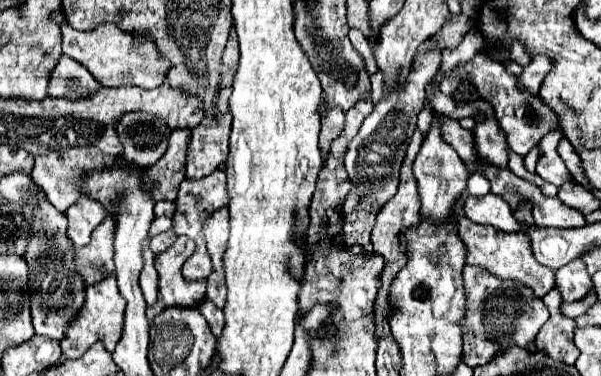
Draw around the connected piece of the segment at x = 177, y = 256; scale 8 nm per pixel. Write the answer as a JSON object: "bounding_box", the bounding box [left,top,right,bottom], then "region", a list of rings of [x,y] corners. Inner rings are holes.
{"bounding_box":[147,243,205,321],"region":[[[175,243],[155,257],[155,269],[159,273],[159,299],[153,307],[147,307],[149,321],[167,307],[199,307],[199,303],[203,303],[205,283],[185,283],[181,275],[181,265],[193,251],[193,243],[185,243],[181,247]]]}

